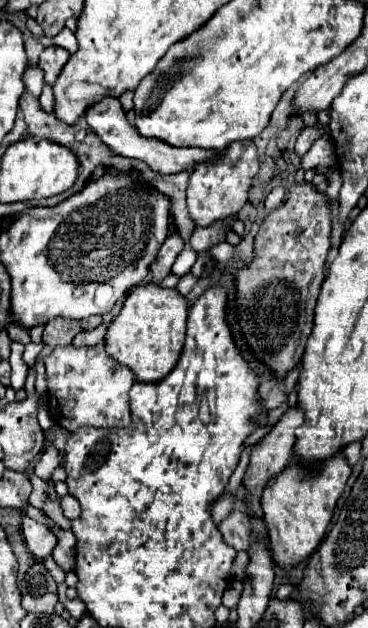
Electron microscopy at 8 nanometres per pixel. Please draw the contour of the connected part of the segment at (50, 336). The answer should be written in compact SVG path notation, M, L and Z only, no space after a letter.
M90 316L88 320L70 320L70 318L54 318L44 326L44 344L64 346L70 344L72 338L82 330L94 330L102 324L100 316Z

